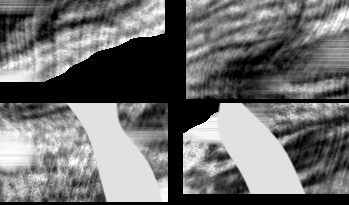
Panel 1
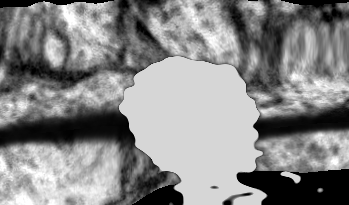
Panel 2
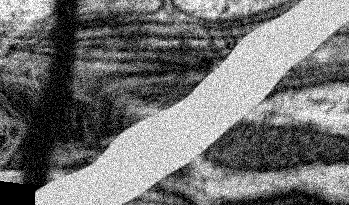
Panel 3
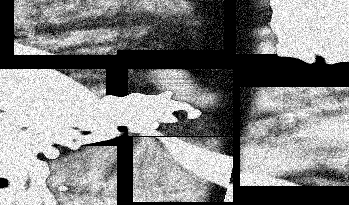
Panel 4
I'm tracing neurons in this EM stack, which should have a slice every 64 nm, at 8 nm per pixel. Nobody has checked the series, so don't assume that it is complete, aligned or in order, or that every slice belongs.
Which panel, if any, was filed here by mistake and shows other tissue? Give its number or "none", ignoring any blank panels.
2

